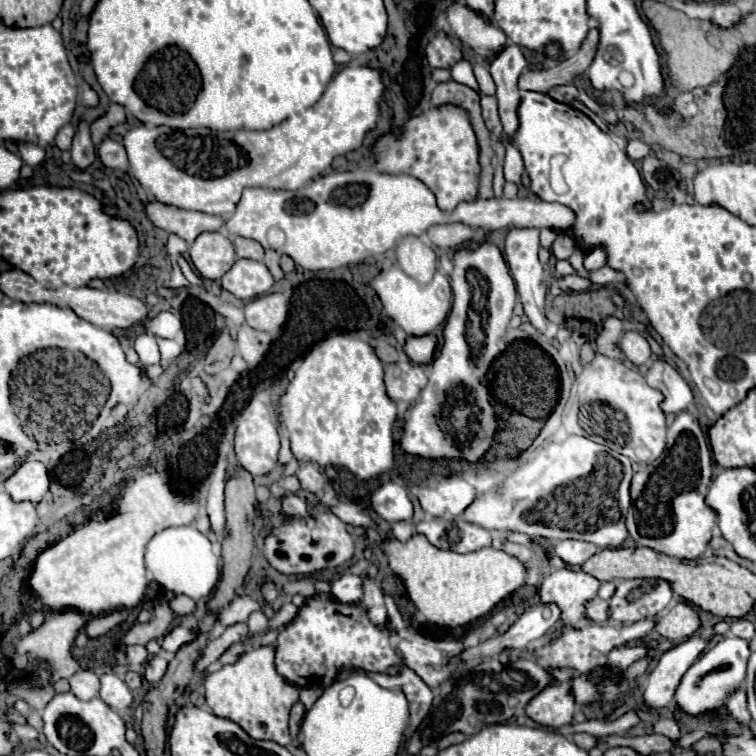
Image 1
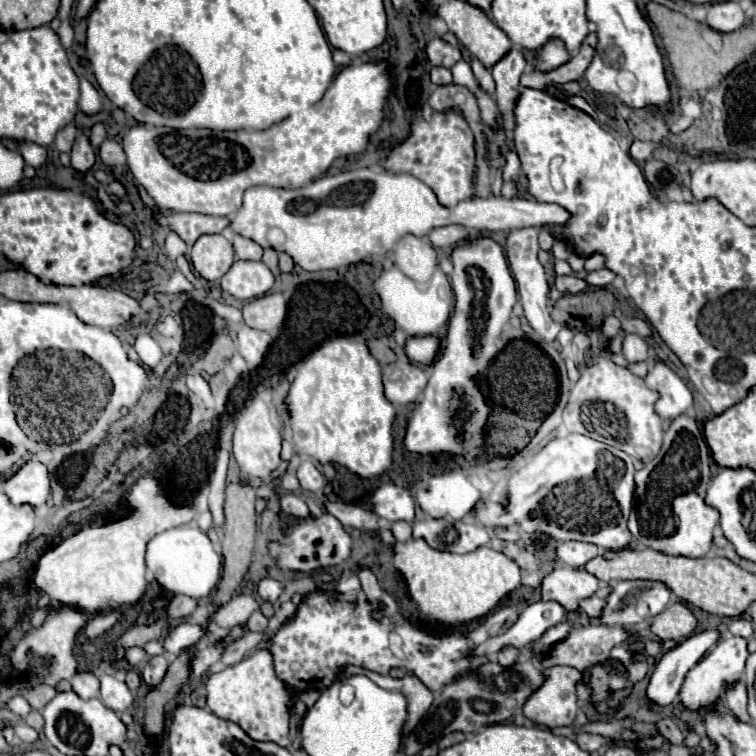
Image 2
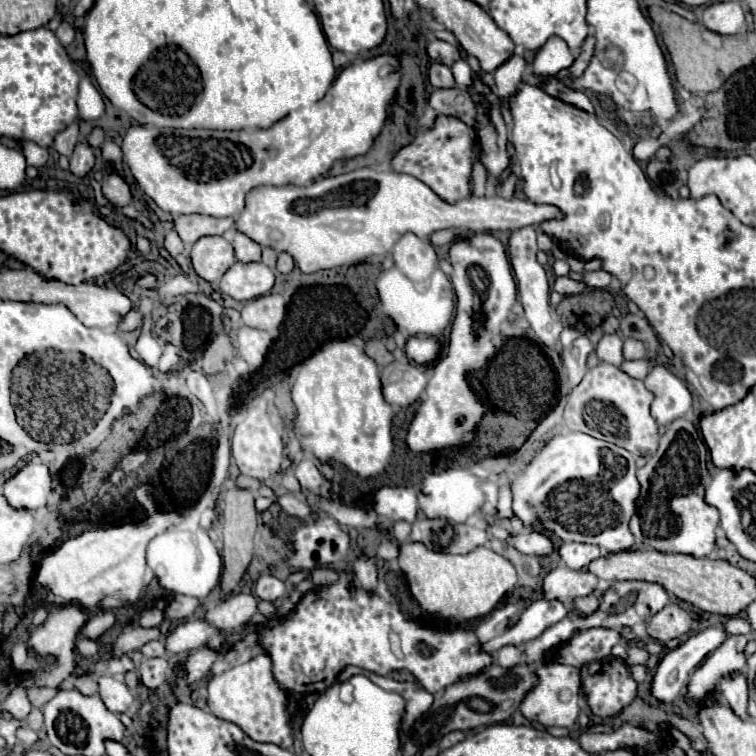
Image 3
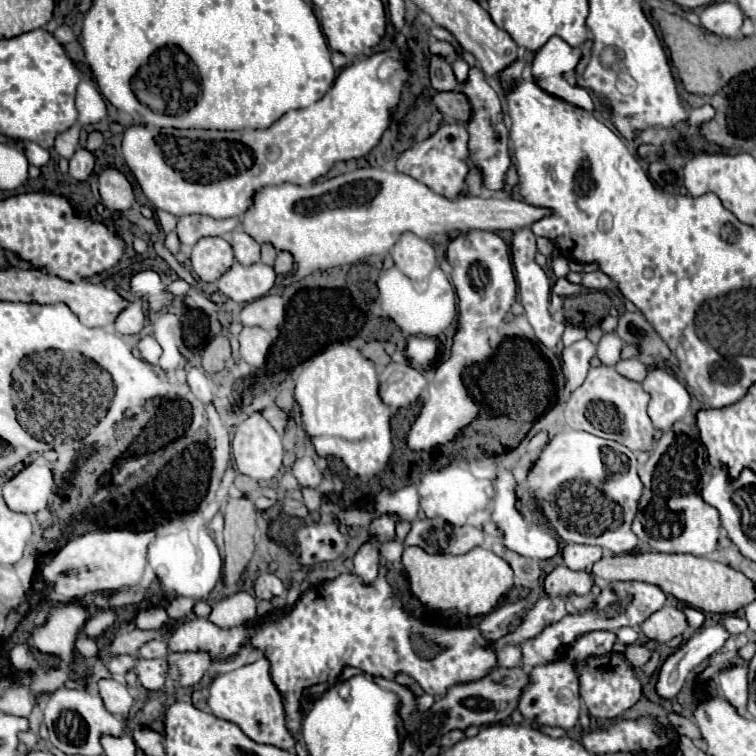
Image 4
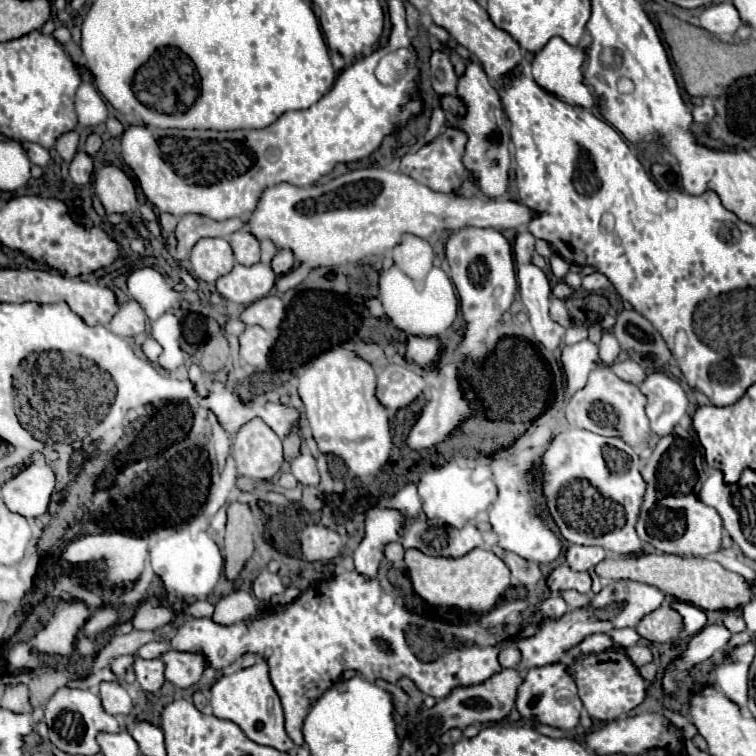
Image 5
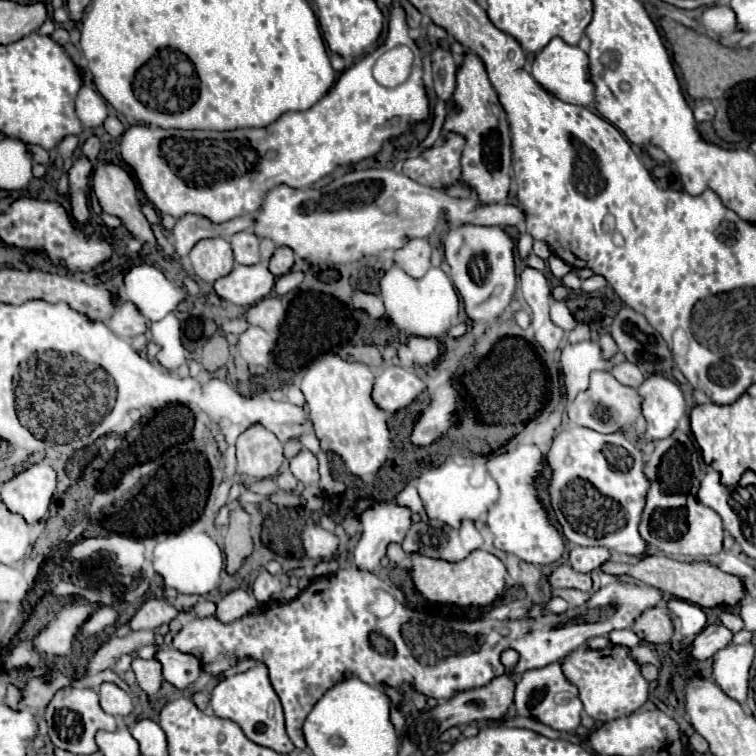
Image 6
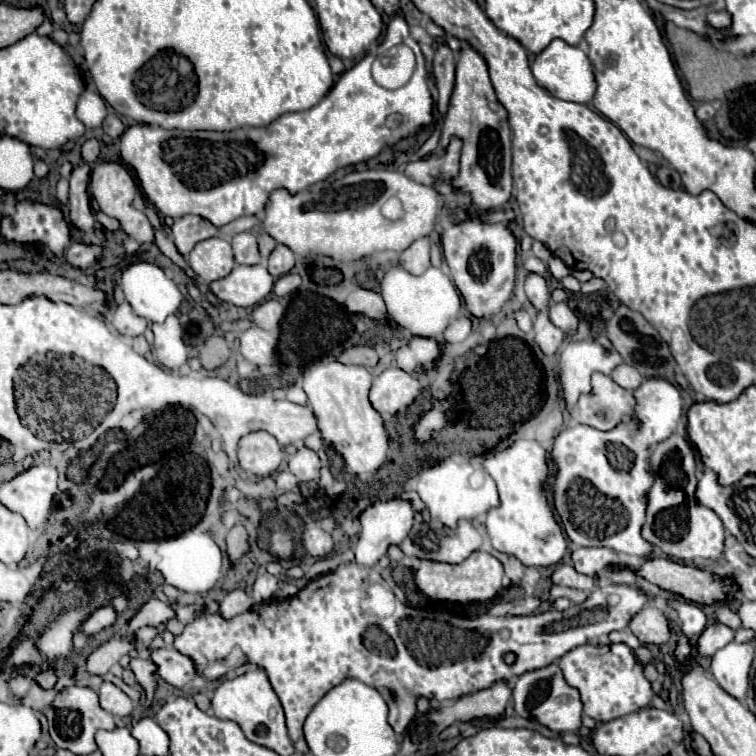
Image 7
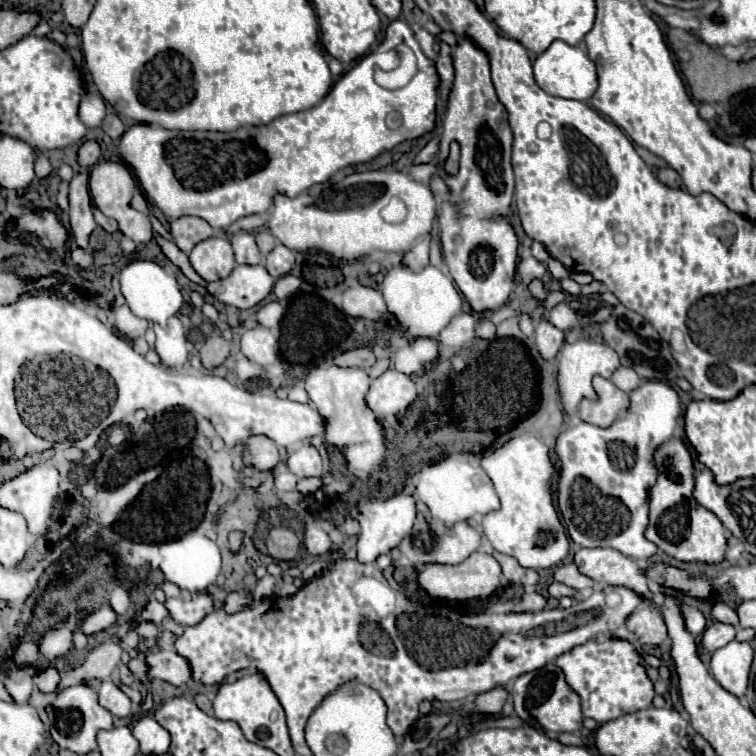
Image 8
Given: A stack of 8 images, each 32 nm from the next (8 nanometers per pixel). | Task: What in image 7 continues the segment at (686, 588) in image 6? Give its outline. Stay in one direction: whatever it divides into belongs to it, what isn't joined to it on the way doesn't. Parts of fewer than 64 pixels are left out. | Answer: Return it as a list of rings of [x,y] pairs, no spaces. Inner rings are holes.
[[[664,558],[648,560],[642,564],[638,568],[638,576],[700,604],[714,604],[724,598],[732,598],[736,592],[736,584],[732,580],[722,580],[710,572],[674,564]]]

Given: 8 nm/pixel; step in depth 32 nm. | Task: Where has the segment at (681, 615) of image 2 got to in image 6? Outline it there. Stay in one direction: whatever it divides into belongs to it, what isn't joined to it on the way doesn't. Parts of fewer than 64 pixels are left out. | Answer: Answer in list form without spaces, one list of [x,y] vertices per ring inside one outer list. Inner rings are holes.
[[[656,606],[648,608],[648,612],[644,612],[644,616],[636,620],[636,624],[632,624],[632,630],[640,640],[662,644],[668,642],[670,636],[674,634],[674,624],[666,606]]]

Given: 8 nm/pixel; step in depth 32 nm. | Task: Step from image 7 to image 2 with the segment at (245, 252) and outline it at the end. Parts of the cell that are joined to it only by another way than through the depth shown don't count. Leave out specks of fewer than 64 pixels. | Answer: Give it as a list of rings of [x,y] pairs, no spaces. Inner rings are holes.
[[[234,234],[232,244],[234,244],[234,252],[238,260],[260,260],[262,258],[262,246],[250,238]]]

